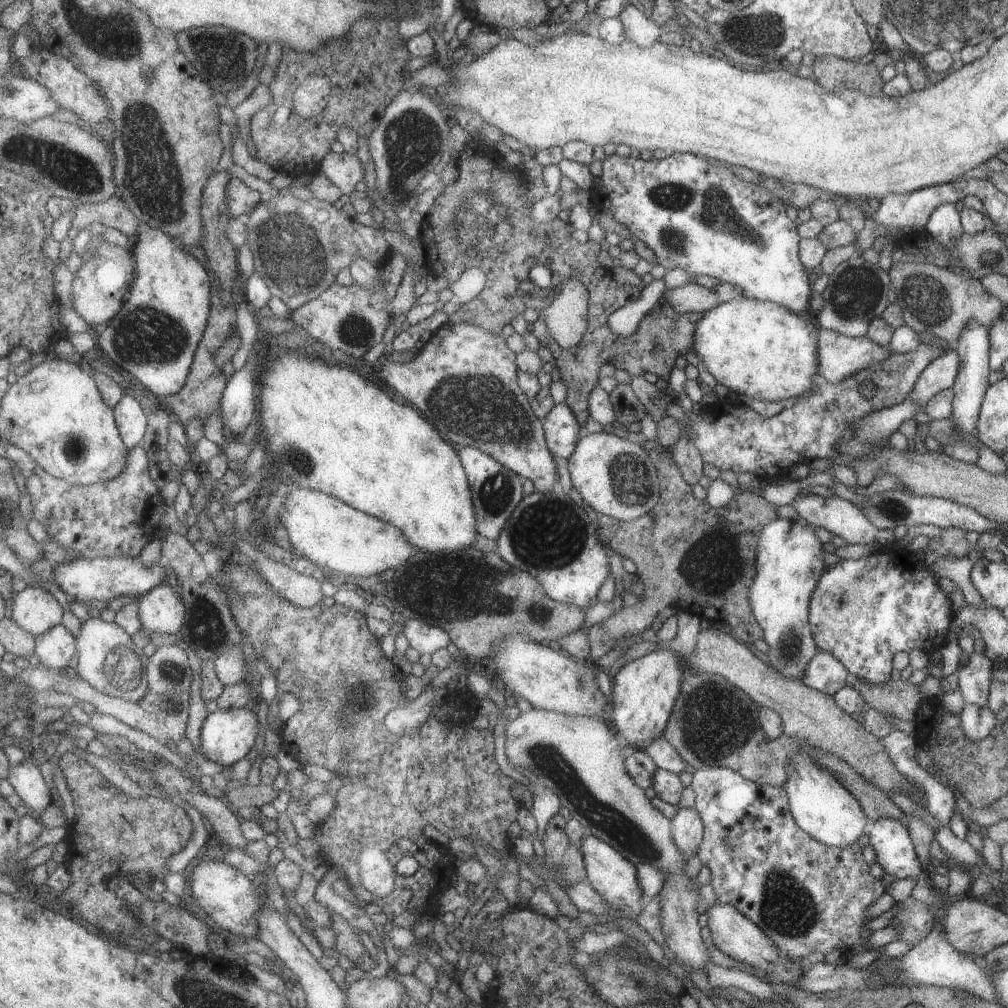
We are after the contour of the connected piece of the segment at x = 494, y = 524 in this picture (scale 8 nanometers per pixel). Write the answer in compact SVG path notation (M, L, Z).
M453 445L459 454L460 463L464 467L468 484L471 488L472 504L474 506L476 526L475 530L481 536L495 540L501 527L505 524L511 511L521 498L521 484L523 479L514 472L495 462L490 456L473 447Z

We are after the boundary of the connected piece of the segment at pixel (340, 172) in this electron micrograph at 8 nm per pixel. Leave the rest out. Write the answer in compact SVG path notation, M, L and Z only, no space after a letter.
M330 151L324 156L320 165L322 172L341 190L342 194L351 194L355 186L366 178L362 160L347 151L342 153Z

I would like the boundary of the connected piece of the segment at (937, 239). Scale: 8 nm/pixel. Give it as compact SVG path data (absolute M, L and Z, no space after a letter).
M948 203L940 205L929 216L924 228L928 236L945 251L951 251L963 234L959 214L954 205Z

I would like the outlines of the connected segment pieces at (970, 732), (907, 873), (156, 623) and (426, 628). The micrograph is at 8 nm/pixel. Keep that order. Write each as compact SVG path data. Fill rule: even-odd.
M965 705L962 708L960 729L968 741L984 739L999 721L985 707Z
M879 819L867 833L882 872L893 880L917 878L921 865L913 851L913 842L907 829L893 819Z
M167 583L157 585L140 599L139 618L149 632L179 634L186 612L184 592Z
M416 618L406 621L403 633L409 646L416 650L419 655L431 654L436 650L443 649L450 641L444 630L438 626L425 624Z

